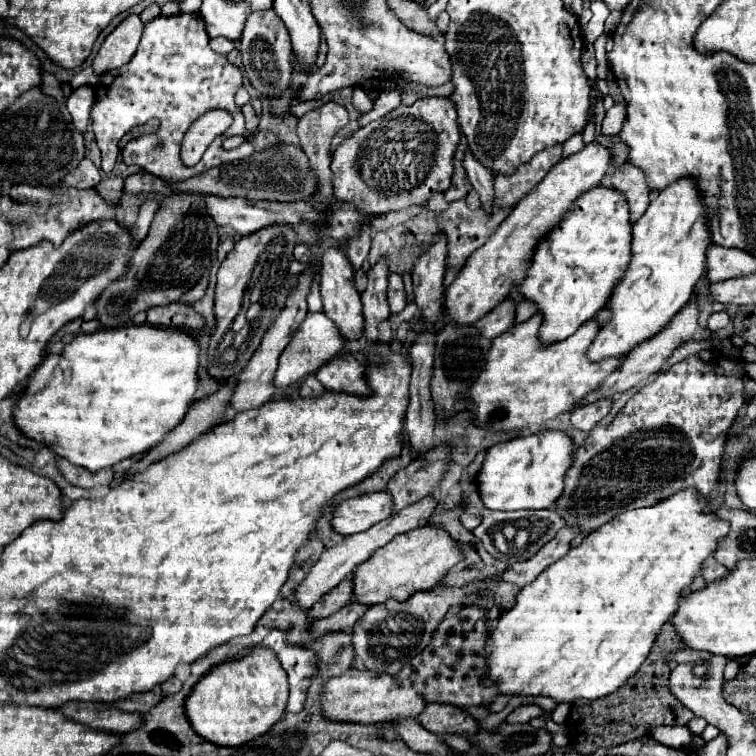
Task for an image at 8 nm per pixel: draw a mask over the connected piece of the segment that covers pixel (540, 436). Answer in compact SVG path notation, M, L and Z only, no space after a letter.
M543 430L495 444L477 476L479 494L489 510L535 510L549 508L563 492L565 472L573 464L575 440L561 430Z

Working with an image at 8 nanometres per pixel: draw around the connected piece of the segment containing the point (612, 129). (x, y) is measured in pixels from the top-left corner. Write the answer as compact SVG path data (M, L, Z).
M613 104L613 108L607 110L607 114L605 114L601 132L603 134L617 134L621 130L623 122L625 122L625 108L619 104Z

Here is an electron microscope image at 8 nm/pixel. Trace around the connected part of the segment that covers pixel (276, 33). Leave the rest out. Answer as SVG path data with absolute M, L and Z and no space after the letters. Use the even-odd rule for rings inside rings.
M269 8L265 12L251 12L249 20L245 22L245 32L241 34L239 40L239 50L243 56L243 68L245 68L245 76L249 78L249 82L263 94L273 94L273 92L281 92L281 88L287 88L291 82L291 40L289 40L289 32L283 24L283 20Z

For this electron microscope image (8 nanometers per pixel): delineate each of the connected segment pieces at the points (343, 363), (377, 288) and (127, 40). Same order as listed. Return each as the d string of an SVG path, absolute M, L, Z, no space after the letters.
M343 354L343 356L335 356L333 360L325 362L315 372L315 378L327 390L341 390L341 392L353 392L359 396L367 396L369 388L363 380L363 372L365 372L365 366L353 354Z
M379 260L367 272L367 290L361 294L363 300L363 316L365 316L365 334L369 342L377 342L377 324L391 316L387 304L387 274L389 268L385 260Z
M131 14L105 38L93 60L95 74L103 74L129 62L129 58L133 56L133 28L139 26L139 16Z

